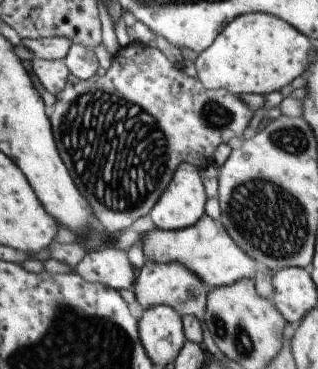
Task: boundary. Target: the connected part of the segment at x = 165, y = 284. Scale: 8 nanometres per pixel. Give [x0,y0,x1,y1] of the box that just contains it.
[132,262,211,322]

